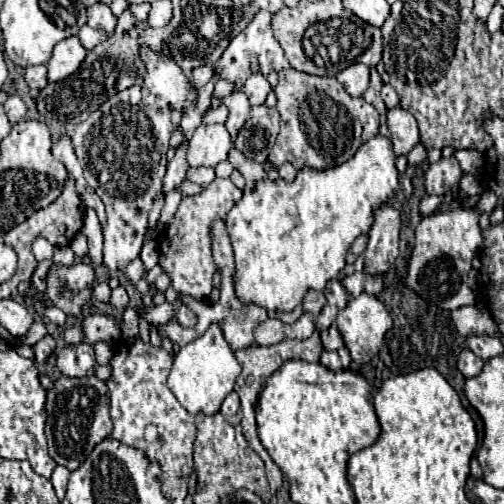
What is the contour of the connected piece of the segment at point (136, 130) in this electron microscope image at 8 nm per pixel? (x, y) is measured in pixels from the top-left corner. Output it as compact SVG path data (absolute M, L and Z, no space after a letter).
M136 84L128 90L118 92L116 96L108 98L98 112L90 114L86 122L76 124L72 136L74 152L86 172L84 176L106 206L108 224L104 226L104 264L112 272L122 270L124 266L128 266L128 262L140 256L142 240L148 226L148 212L152 208L156 194L162 190L162 178L166 174L166 152L168 152L168 140L172 136L170 112L168 110L158 112L148 106L142 106L144 96L146 90Z

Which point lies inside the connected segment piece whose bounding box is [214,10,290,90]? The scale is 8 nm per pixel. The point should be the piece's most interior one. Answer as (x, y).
(256, 44)

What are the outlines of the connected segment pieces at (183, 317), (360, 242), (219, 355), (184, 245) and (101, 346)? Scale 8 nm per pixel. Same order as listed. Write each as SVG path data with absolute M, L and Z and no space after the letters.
M182 304L182 308L176 312L176 320L184 326L184 328L194 328L196 326L196 314Z
M358 236L358 238L352 242L352 246L350 246L350 250L348 250L348 256L346 256L346 262L348 262L348 264L356 262L356 258L366 250L366 242L368 242L368 236Z
M212 324L206 334L182 346L180 352L174 356L174 366L168 376L168 388L190 414L216 414L224 398L232 392L240 370L242 368L236 362L228 342L224 340L220 326Z
M216 178L212 184L202 188L200 194L196 196L186 196L182 198L178 212L174 220L166 226L162 232L158 244L160 244L160 266L164 272L170 274L172 286L176 292L190 294L194 298L208 298L212 292L212 276L214 276L214 260L212 260L212 246L210 246L210 226L216 220L226 220L226 214L242 198L242 190L226 180L226 178Z
M104 342L94 344L94 350L96 350L96 360L98 360L98 364L108 364L110 358L114 356L112 346L108 346L108 344L104 344Z

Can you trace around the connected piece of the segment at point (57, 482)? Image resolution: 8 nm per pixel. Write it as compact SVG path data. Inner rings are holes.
M56 466L54 474L52 474L52 478L50 478L50 482L52 482L54 490L56 490L56 496L58 496L58 500L62 500L62 498L64 498L64 494L66 494L68 476L70 476L70 472L68 472L64 466Z

